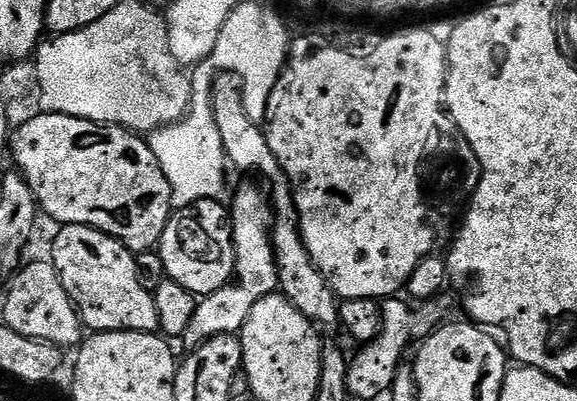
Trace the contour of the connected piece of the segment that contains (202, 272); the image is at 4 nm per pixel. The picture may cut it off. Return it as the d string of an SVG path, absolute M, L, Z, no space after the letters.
M221 200L198 201L183 209L171 212L170 221L164 227L164 235L158 241L156 251L166 268L166 276L180 283L199 298L220 291L234 280L234 233L230 229L230 214Z

